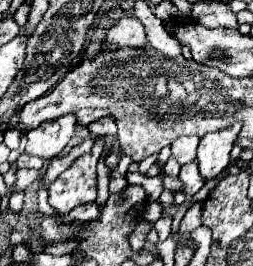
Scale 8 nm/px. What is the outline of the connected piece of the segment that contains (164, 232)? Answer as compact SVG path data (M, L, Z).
M165 217L160 218L154 223L154 228L157 231L160 241L164 241L168 238L171 232L172 218Z

